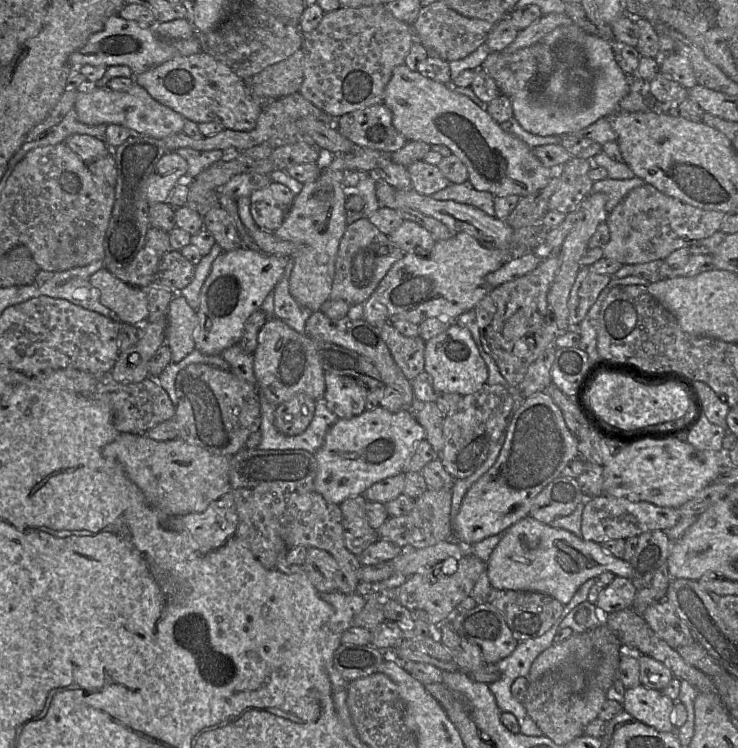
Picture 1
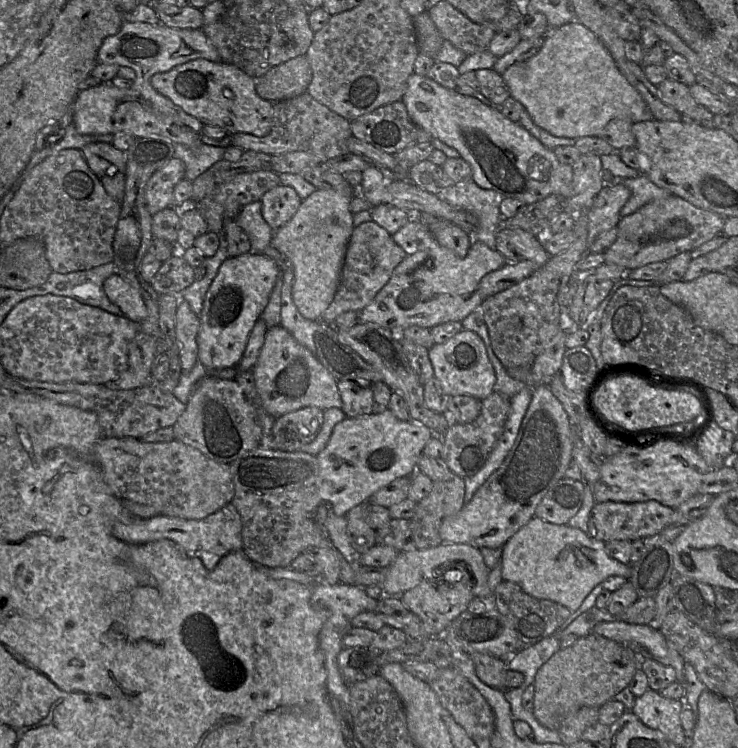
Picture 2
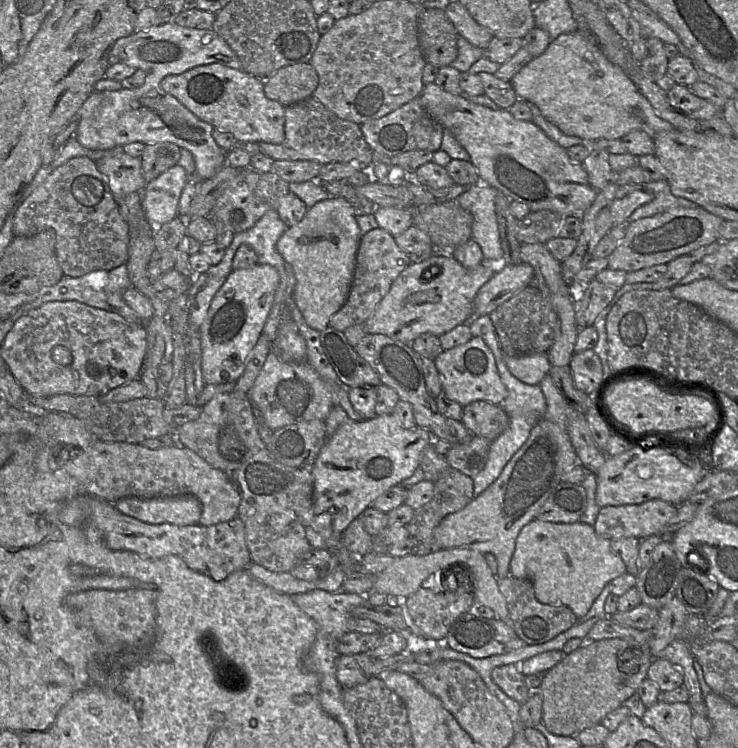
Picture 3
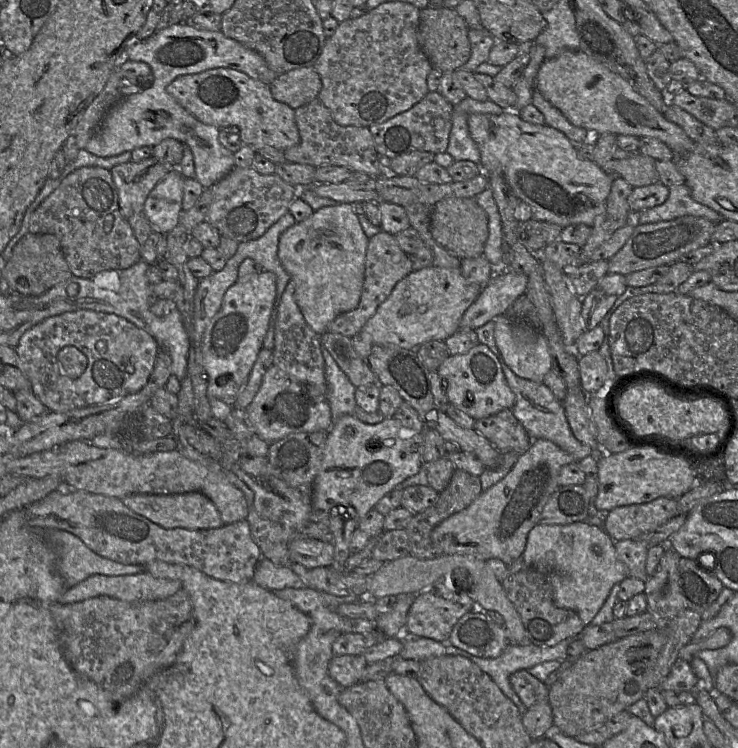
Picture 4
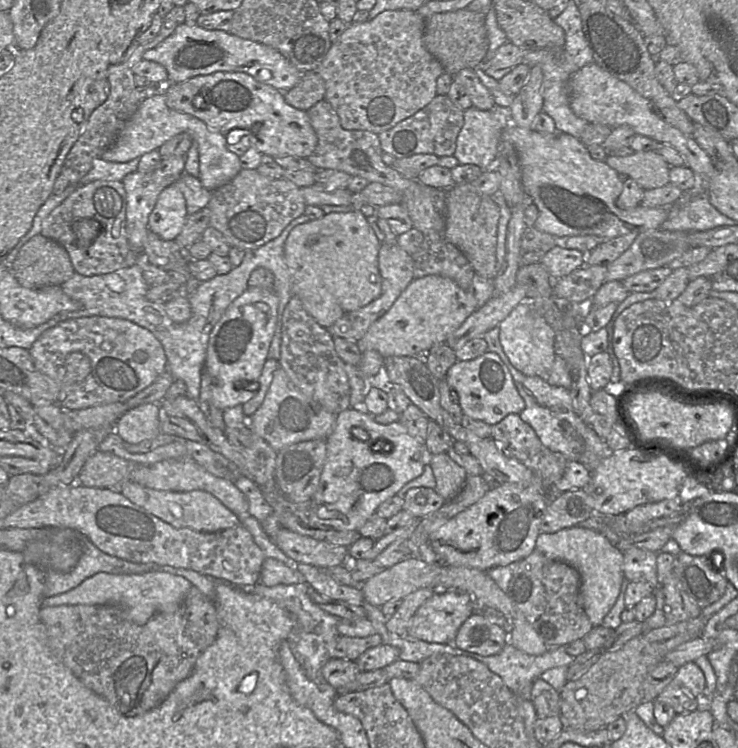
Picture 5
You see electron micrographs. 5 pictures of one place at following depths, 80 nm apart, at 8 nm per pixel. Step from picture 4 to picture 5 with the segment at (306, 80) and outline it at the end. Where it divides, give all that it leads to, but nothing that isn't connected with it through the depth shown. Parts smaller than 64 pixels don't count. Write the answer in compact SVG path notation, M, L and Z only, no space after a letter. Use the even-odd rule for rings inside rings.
M317 71L304 72L293 88L283 92L285 101L296 109L307 111L317 102L324 100L325 84Z

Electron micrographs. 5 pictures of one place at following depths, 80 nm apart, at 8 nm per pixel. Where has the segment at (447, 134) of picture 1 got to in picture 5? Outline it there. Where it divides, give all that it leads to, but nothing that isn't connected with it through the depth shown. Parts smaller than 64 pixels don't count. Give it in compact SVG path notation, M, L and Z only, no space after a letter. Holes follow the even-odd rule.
M510 123L502 131L501 141L512 144L517 152L524 191L538 209L534 226L542 232L558 238L593 235L611 239L631 232L660 229L668 218L670 207L652 208L639 204L626 210L618 208L616 201L623 189L622 176L605 161L592 158L588 148L569 134L560 131L543 133Z

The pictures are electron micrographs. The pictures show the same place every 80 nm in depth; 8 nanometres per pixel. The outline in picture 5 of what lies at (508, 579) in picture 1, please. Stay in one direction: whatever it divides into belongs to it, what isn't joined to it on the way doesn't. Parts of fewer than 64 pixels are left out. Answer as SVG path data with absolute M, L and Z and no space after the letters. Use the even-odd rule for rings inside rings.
M579 525L555 533L540 533L535 550L548 559L564 562L576 569L581 577L580 605L593 627L602 625L603 619L615 605L624 577L624 556L604 535Z

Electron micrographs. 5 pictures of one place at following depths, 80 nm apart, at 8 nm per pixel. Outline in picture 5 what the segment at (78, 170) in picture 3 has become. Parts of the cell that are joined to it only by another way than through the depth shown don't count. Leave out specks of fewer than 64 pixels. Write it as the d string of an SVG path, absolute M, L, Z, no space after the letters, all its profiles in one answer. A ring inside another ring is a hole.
M99 180L80 183L42 221L40 234L62 245L69 255L75 273L79 275L96 276L129 268L139 263L141 255L128 241L126 208L126 191L122 182ZM81 219L96 220L101 226L101 232L87 249L79 246L73 232L73 223Z

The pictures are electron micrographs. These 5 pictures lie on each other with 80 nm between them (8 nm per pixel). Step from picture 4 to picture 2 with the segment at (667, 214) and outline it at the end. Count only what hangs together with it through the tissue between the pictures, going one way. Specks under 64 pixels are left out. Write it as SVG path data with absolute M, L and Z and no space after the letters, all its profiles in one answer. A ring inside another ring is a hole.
M646 175L636 178L616 177L612 182L604 186L622 184L631 191L631 196L621 210L621 217L636 212L643 205L673 195L668 190L654 184Z

